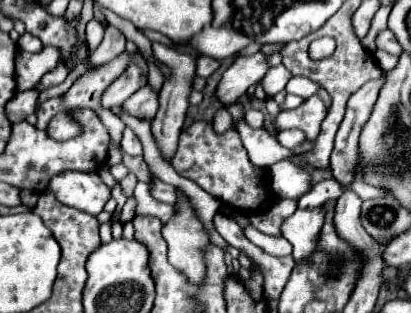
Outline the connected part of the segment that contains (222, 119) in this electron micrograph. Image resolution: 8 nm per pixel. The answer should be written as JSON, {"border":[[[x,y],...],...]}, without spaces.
{"border":[[[222,106],[215,112],[213,119],[213,128],[217,133],[224,133],[232,126],[232,123],[232,116],[230,113],[228,113],[226,107]]]}

